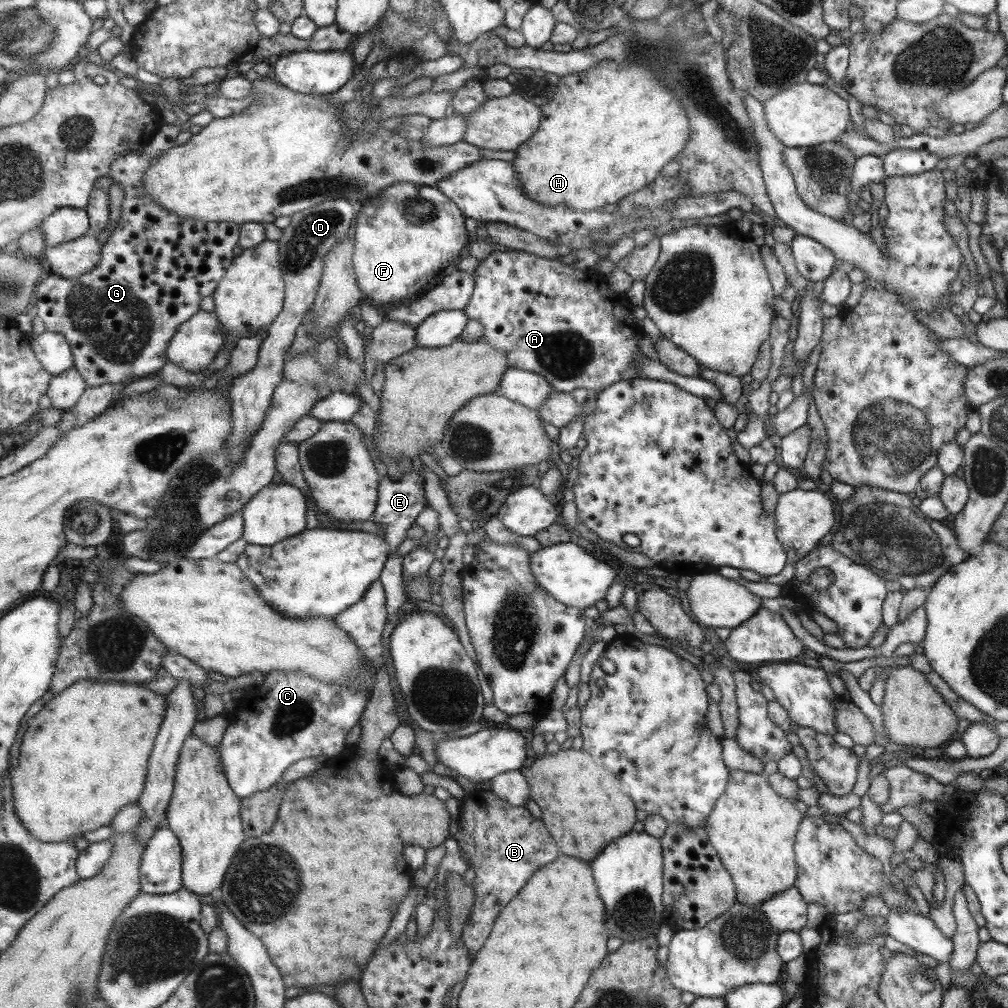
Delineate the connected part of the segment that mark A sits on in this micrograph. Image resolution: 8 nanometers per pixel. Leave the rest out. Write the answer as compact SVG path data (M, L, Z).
M493 250L487 255L487 258L478 262L471 275L473 288L468 304L462 308L462 311L466 313L468 320L476 320L481 324L483 327L482 340L484 340L485 344L489 344L491 349L495 349L495 351L505 355L507 367L532 372L544 378L554 391L571 392L571 390L575 390L575 388L585 388L590 395L597 394L610 384L638 377L636 376L636 370L634 370L634 359L643 356L643 354L641 354L636 345L637 340L635 336L639 333L643 334L643 331L641 331L641 327L637 325L631 315L631 303L628 301L625 293L612 291L605 277L599 272L596 272L596 270L585 271L583 269L576 269L571 265L563 263L559 258L547 259L546 257L540 257L521 251L510 250L508 252L501 252Z

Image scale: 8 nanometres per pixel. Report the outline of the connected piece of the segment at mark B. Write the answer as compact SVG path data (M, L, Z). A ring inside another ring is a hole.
M490 790L467 791L460 804L458 820L461 824L453 831L453 838L459 848L462 848L469 856L469 866L473 867L475 873L475 878L471 883L474 890L474 901L460 936L468 950L468 957L473 962L475 952L482 947L487 935L490 934L499 911L522 890L538 868L557 858L561 848L550 836L546 825L541 824L541 818L535 820L533 815L525 810L525 807L507 804L507 801L503 802L502 798L495 796Z

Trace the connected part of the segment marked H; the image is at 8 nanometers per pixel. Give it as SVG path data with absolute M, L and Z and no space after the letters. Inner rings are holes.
M609 59L600 60L589 71L559 77L556 83L555 94L551 96L549 102L543 104L541 112L542 118L537 128L538 130L526 143L523 143L521 147L513 151L515 156L510 163L514 167L516 182L522 188L522 193L529 200L534 200L539 205L545 205L545 207L561 205L567 207L567 209L580 212L600 211L603 210L603 206L606 204L617 205L627 195L634 194L635 191L641 190L641 188L654 182L654 179L660 174L661 167L671 161L673 157L677 156L686 147L690 132L687 114L683 112L683 108L679 108L679 104L673 100L673 95L667 92L667 88L663 88L659 84L657 74L649 69L648 62L646 64L632 64L632 62L617 64Z

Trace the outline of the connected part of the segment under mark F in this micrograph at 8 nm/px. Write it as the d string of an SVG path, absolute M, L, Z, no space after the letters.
M408 182L393 183L368 200L355 214L351 228L354 238L354 275L365 300L374 307L387 302L409 302L435 274L445 266L451 266L459 258L459 250L465 244L463 216L452 200L443 196L437 186L418 185Z

